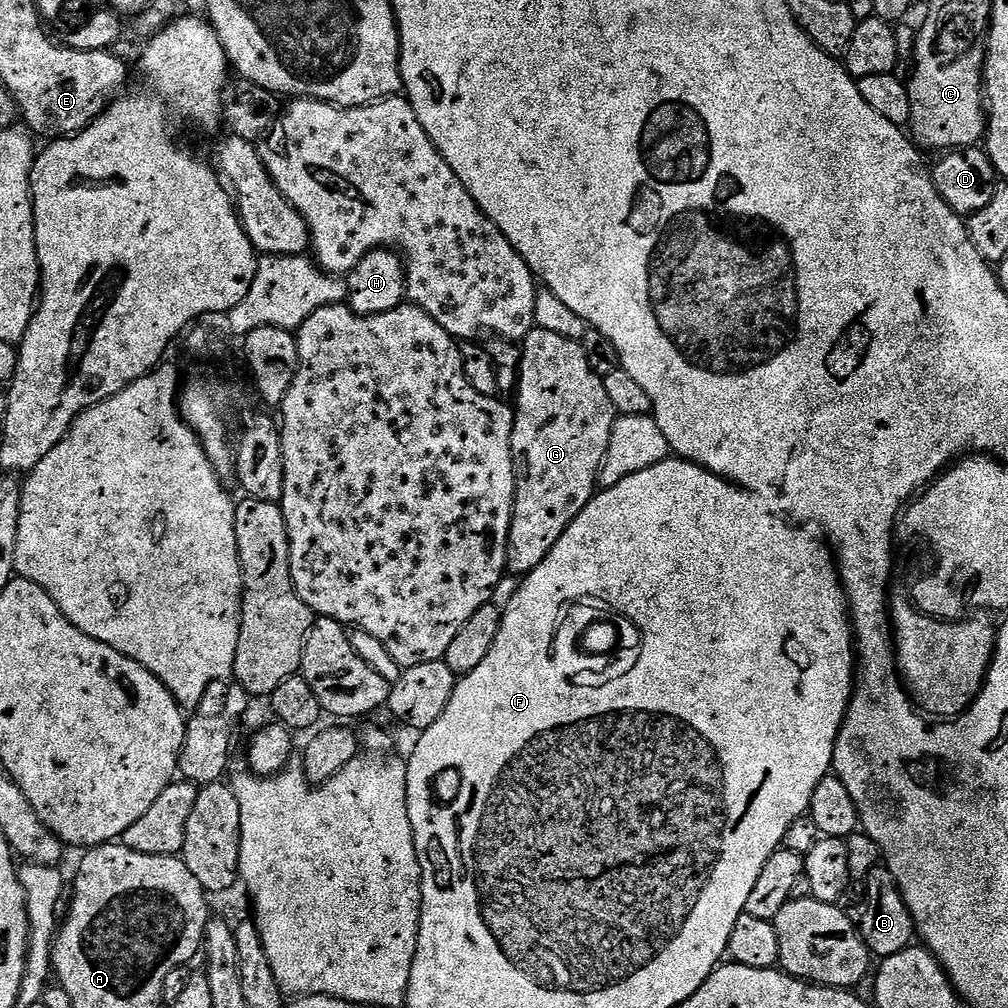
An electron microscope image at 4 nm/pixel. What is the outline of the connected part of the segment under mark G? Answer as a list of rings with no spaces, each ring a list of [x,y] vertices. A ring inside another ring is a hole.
[[[533,327],[532,331],[524,335],[520,349],[520,381],[516,383],[516,391],[514,393],[514,415],[516,421],[512,427],[512,461],[516,467],[516,493],[514,494],[514,506],[512,507],[512,517],[510,518],[510,530],[508,531],[508,566],[507,571],[512,572],[517,578],[523,578],[529,572],[533,572],[535,568],[542,562],[542,558],[546,558],[546,554],[550,554],[550,550],[554,550],[554,542],[558,542],[558,538],[562,538],[564,531],[570,526],[570,522],[574,518],[578,518],[578,514],[582,514],[582,510],[592,501],[592,497],[598,491],[598,481],[600,479],[600,467],[606,458],[606,450],[610,442],[610,434],[612,427],[616,421],[618,413],[614,410],[614,406],[610,402],[610,397],[606,395],[606,386],[604,378],[598,374],[594,374],[594,370],[590,370],[590,362],[586,362],[586,354],[582,350],[579,340],[571,340],[570,338],[562,338],[562,334],[550,334],[550,330],[542,330]]]

